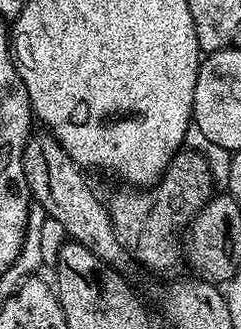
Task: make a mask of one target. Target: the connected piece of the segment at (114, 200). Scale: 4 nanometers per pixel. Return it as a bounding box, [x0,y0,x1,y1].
[107,150,214,272]

